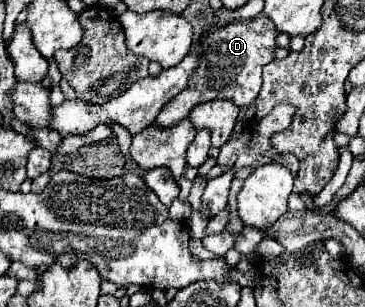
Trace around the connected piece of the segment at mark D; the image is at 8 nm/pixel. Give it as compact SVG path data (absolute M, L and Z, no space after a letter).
M258 16L254 20L236 20L220 26L220 30L204 28L200 36L200 46L202 46L202 54L198 58L200 64L192 72L188 86L180 94L176 94L164 106L164 110L160 110L160 114L156 116L156 124L170 128L180 120L188 118L190 110L200 102L218 100L218 98L226 98L240 108L242 106L248 108L260 92L262 68L274 60L274 50L278 48L276 36L278 30L272 26L272 20L266 16Z

